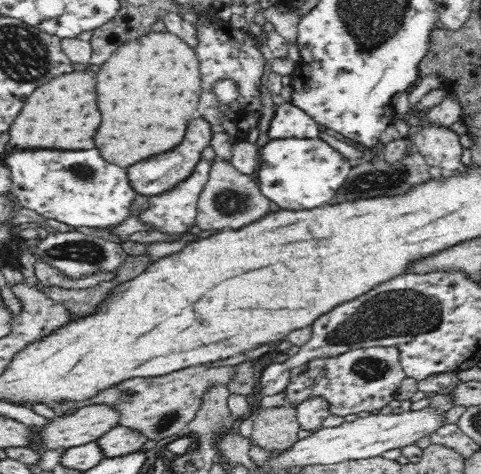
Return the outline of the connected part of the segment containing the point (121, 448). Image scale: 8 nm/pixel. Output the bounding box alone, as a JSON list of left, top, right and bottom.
[95,424,149,458]

